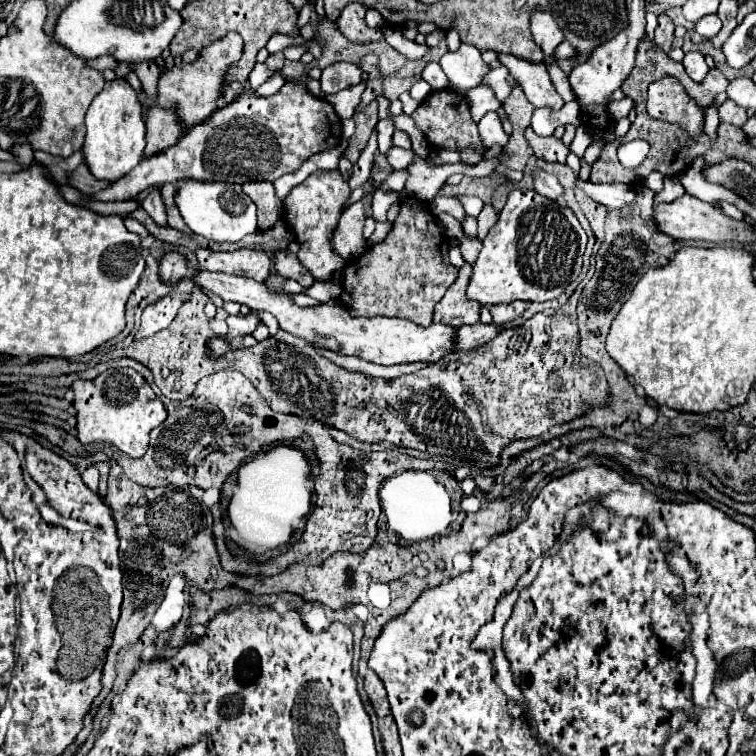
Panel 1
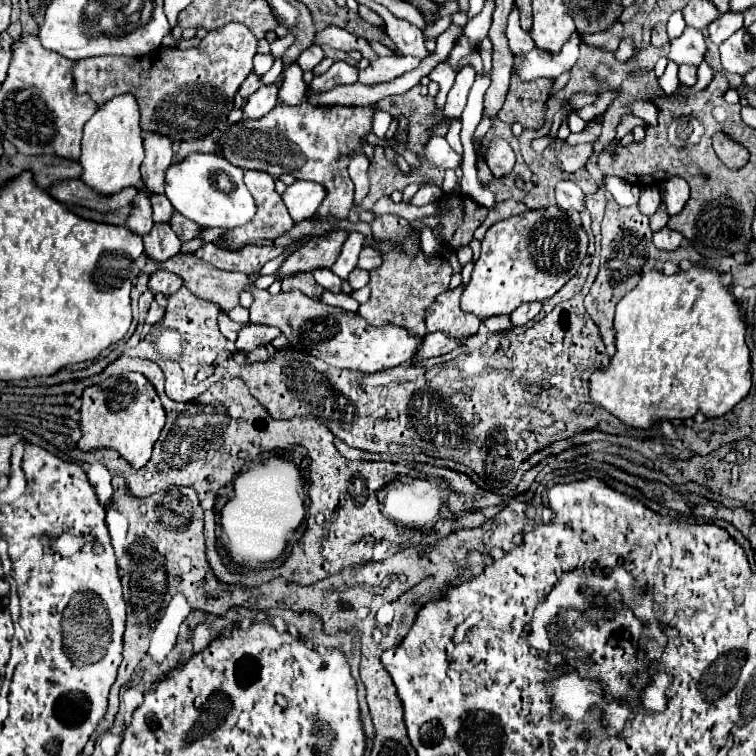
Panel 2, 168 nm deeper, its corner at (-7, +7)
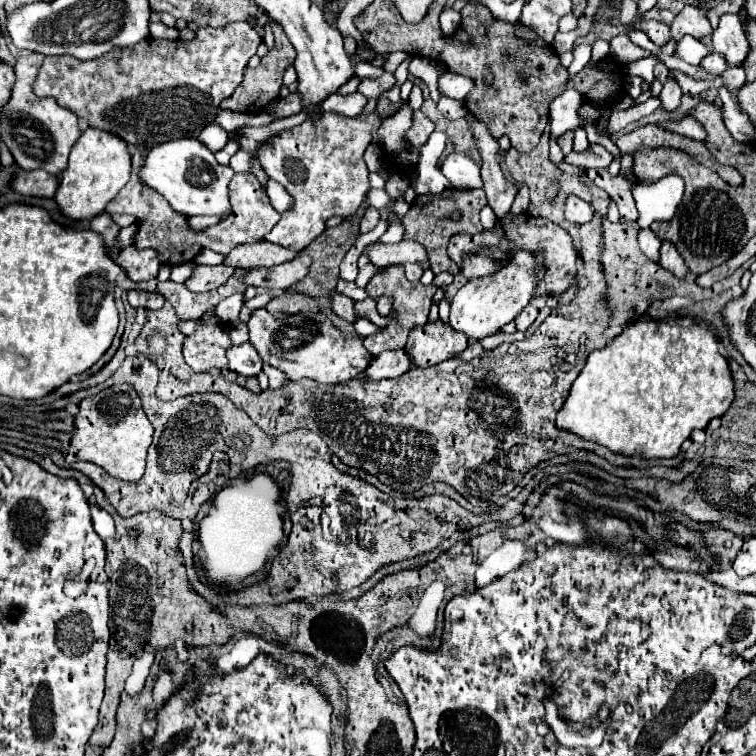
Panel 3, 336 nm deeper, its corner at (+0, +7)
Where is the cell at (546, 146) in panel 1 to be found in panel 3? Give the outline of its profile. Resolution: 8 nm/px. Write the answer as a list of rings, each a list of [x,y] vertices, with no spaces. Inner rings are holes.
[[[591,144],[585,152],[571,152],[565,156],[565,162],[569,164],[579,164],[579,166],[585,166],[585,168],[607,168],[611,162],[613,162],[613,154],[607,152],[603,146],[599,144]]]

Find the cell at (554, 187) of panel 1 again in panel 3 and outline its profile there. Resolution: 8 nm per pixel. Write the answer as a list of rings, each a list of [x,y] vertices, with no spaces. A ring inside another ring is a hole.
[[[571,196],[567,198],[567,204],[565,204],[565,218],[569,222],[575,222],[575,224],[587,224],[591,218],[593,218],[593,208],[589,202],[577,198],[577,196]]]

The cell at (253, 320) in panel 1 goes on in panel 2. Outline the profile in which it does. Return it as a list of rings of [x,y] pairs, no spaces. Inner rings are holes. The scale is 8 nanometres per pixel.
[[[248,322],[248,324],[244,324],[242,330],[238,332],[236,348],[248,352],[248,350],[252,350],[252,348],[256,348],[256,346],[266,346],[266,344],[272,342],[278,334],[280,334],[280,330],[274,328],[274,326]]]

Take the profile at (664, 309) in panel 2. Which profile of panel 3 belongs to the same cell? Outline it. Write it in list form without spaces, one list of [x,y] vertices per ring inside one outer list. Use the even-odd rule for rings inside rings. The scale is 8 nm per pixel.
[[[671,316],[665,320],[639,318],[605,348],[589,354],[585,368],[573,382],[565,404],[557,412],[555,426],[583,440],[601,444],[617,454],[639,454],[647,460],[675,458],[691,430],[705,428],[709,420],[719,418],[731,402],[733,378],[729,362],[719,354],[719,342],[713,340],[713,332],[709,328],[701,328],[701,324],[683,328],[675,324],[675,318]]]

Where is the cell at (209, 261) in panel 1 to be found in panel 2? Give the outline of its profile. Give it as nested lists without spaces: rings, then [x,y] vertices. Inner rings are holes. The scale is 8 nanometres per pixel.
[[[208,242],[196,250],[196,256],[200,256],[202,260],[210,262],[220,270],[244,272],[246,276],[256,280],[256,272],[260,272],[268,260],[276,258],[282,252],[284,248],[280,246],[244,246],[240,250],[224,250]]]

